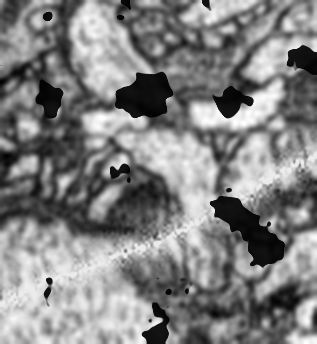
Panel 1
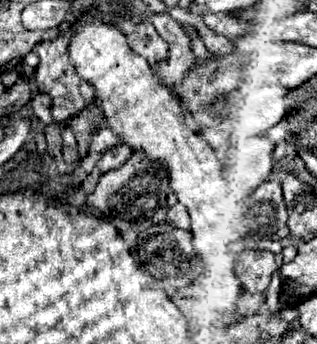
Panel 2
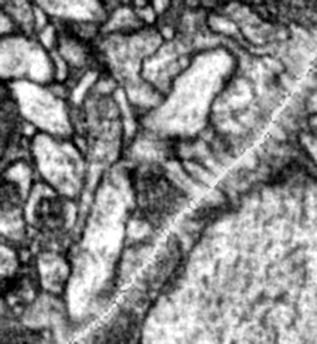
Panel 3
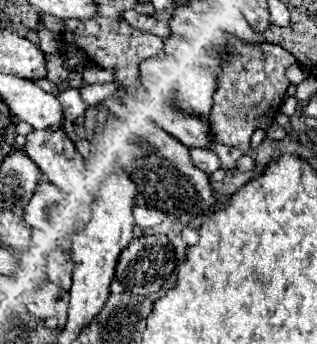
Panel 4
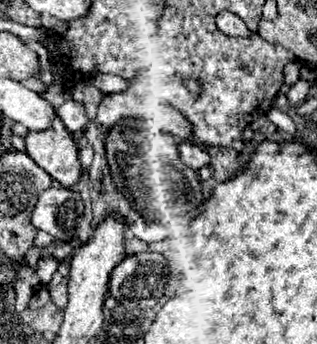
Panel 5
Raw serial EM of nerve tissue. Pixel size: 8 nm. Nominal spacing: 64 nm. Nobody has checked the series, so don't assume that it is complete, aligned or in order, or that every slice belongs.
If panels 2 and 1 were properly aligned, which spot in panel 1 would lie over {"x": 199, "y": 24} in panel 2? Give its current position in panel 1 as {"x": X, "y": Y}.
{"x": 204, "y": 30}

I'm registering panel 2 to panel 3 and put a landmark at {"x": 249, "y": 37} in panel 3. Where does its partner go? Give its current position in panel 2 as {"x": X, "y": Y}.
{"x": 63, "y": 22}

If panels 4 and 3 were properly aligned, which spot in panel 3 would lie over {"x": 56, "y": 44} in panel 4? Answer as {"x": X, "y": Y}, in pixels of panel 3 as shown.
{"x": 55, "y": 45}

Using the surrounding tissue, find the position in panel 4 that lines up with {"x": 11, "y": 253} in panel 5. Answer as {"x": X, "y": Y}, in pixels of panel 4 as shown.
{"x": 7, "y": 249}

